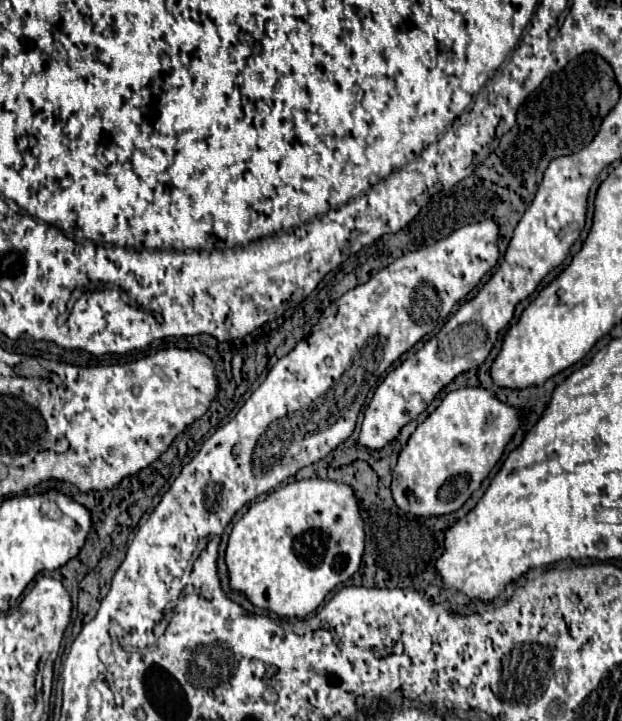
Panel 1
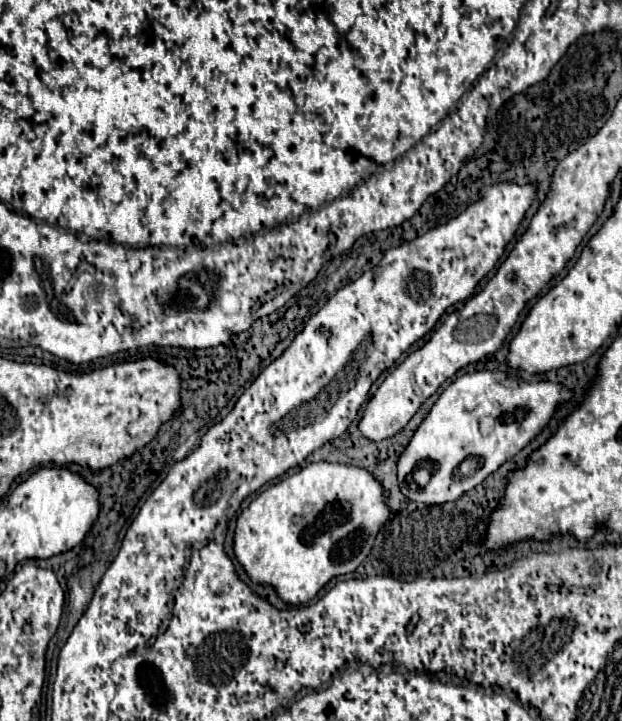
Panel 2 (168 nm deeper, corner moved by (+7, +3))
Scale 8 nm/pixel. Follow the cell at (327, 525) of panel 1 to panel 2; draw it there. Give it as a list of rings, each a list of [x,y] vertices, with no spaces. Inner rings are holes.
[[[313,462],[299,472],[271,484],[239,516],[235,528],[235,556],[257,584],[271,584],[287,604],[305,604],[335,576],[351,574],[371,554],[377,534],[389,522],[385,490],[373,472],[339,464]]]

